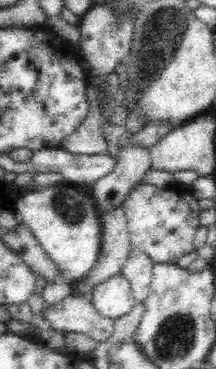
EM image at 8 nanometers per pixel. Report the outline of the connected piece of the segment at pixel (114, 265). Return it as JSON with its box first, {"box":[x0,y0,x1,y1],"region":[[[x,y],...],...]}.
{"box":[71,203,132,301],"region":[[[123,203],[122,206],[103,213],[99,257],[94,267],[84,277],[71,283],[74,285],[72,289],[74,296],[84,296],[91,301],[92,291],[98,284],[122,271],[126,259],[132,252],[126,225]]]}

